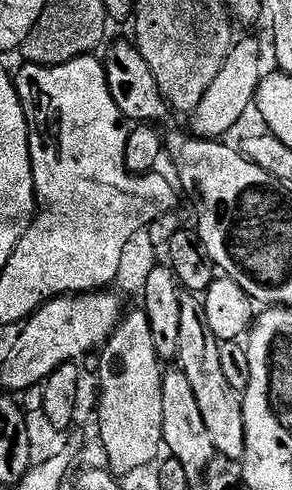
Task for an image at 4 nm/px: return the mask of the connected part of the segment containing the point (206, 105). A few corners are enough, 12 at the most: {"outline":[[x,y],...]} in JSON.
{"outline":[[235,41],[195,108],[193,137],[222,140],[255,105],[262,46]]}

